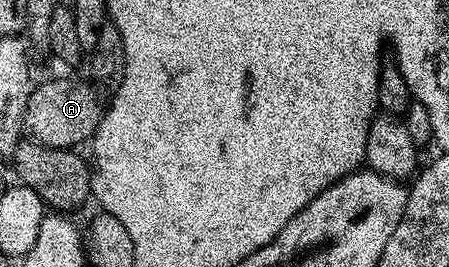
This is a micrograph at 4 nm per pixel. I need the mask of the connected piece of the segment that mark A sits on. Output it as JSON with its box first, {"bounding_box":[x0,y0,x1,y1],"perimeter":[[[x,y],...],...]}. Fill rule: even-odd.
{"bounding_box":[23,81,102,149],"perimeter":[[[85,81],[39,82],[30,95],[30,103],[26,103],[23,132],[31,140],[55,149],[76,149],[83,141],[91,142],[100,126],[102,104],[97,90]]]}

